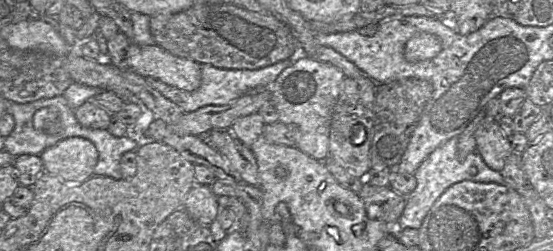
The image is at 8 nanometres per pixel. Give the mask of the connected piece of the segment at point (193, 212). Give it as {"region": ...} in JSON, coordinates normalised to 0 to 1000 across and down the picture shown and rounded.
{"region":[[[353,733],[338,773],[329,829],[365,896],[378,900],[398,841],[392,785],[378,737]]]}

